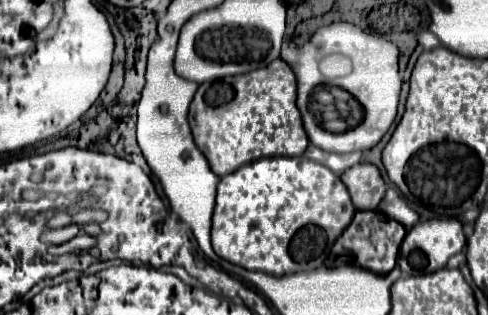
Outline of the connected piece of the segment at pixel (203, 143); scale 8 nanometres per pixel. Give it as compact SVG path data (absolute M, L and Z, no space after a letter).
M274 60L266 68L252 70L248 74L230 76L226 84L232 86L234 98L222 106L210 106L204 96L208 86L200 86L192 104L190 104L190 128L194 134L196 146L202 150L202 154L208 158L208 164L216 176L226 176L236 172L240 166L254 162L258 158L266 156L302 156L308 146L308 136L302 126L300 112L296 108L296 76L292 68L284 60Z

